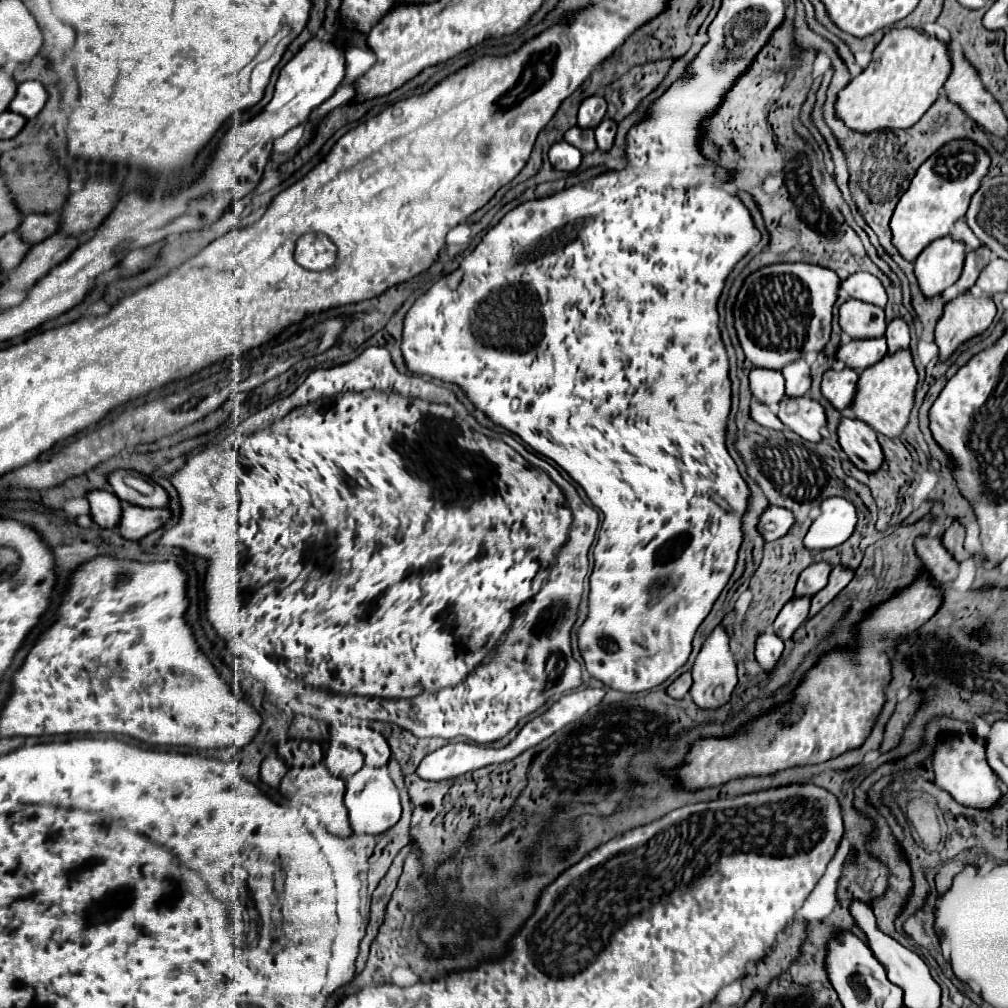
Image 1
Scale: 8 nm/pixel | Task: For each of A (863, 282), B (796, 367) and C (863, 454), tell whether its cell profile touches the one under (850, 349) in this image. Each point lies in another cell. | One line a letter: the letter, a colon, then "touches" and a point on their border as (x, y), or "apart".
A: apart
B: apart
C: apart

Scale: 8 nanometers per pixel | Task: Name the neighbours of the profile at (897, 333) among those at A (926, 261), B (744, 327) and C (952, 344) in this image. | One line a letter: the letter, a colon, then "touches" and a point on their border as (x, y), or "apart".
A: apart
B: apart
C: apart

